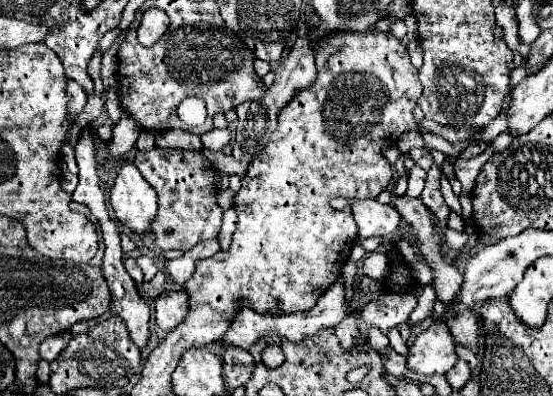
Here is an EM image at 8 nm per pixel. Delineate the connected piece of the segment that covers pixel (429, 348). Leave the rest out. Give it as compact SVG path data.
M434 320L430 328L420 332L410 346L408 366L420 374L446 374L458 362L456 342L450 328L442 320Z

